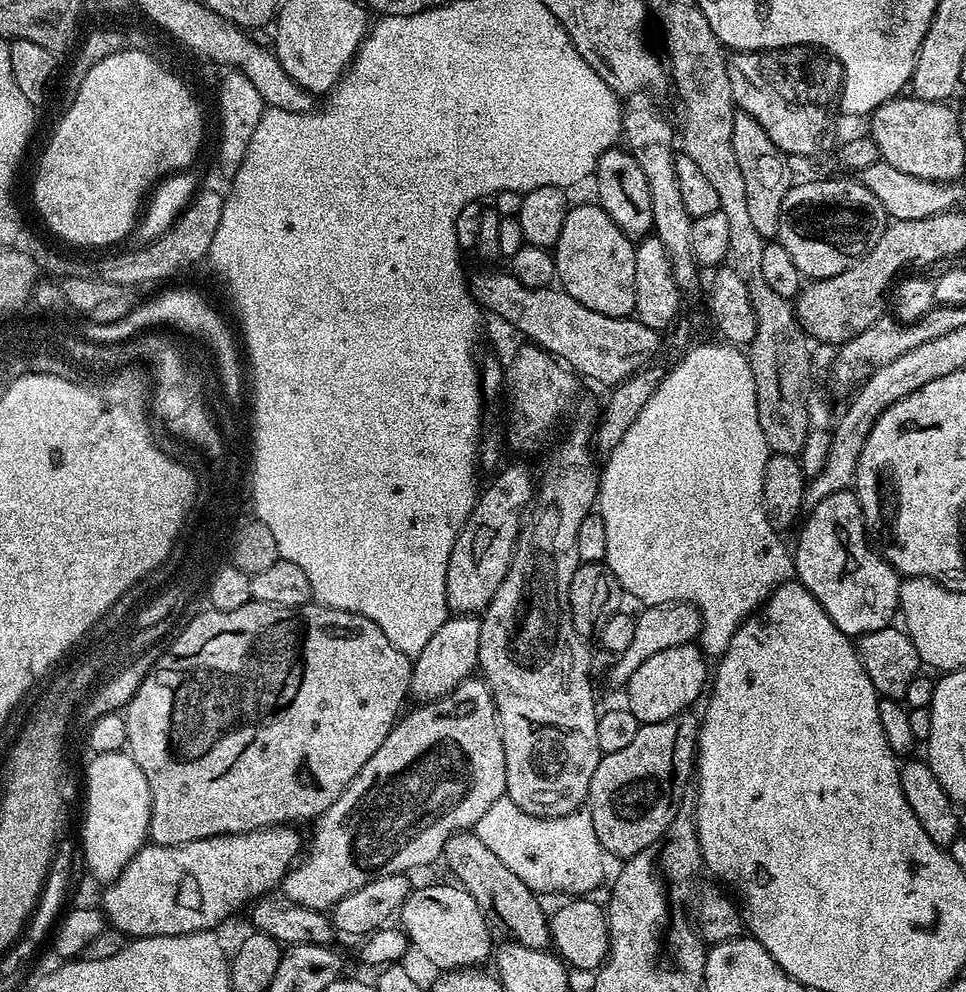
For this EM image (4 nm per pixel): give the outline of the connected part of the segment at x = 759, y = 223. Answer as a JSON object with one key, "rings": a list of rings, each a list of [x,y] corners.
{"rings":[[[743,114],[734,118],[732,145],[734,158],[738,158],[738,170],[742,170],[742,182],[746,182],[746,207],[754,230],[762,237],[775,237],[780,231],[782,198],[786,198],[794,183],[789,157],[770,142],[770,134],[766,134],[754,118]]]}

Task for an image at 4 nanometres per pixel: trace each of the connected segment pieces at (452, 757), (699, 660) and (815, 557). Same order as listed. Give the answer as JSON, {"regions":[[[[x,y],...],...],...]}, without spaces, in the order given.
{"regions":[[[[469,678],[463,680],[457,688],[449,694],[443,696],[441,700],[421,703],[420,708],[416,708],[412,713],[401,715],[398,723],[390,730],[386,742],[374,750],[374,758],[362,766],[362,770],[348,784],[344,793],[331,804],[324,813],[315,821],[316,833],[312,836],[312,853],[308,857],[305,855],[280,881],[279,891],[284,891],[283,899],[290,904],[297,904],[310,910],[318,910],[327,913],[346,894],[354,890],[362,890],[366,882],[374,882],[374,878],[385,876],[386,874],[408,873],[412,866],[423,863],[431,864],[441,859],[446,842],[456,832],[475,829],[480,818],[493,806],[496,799],[506,796],[506,758],[502,750],[502,738],[500,737],[500,727],[496,724],[496,704],[492,701],[492,693],[488,690],[488,685],[480,678]]],[[[695,643],[670,646],[670,650],[662,650],[659,654],[654,654],[654,658],[646,658],[646,662],[642,662],[638,670],[634,670],[634,674],[626,682],[626,707],[641,724],[669,720],[687,713],[691,709],[688,707],[699,698],[700,691],[702,696],[709,680],[709,661]]],[[[855,491],[835,492],[811,505],[808,521],[794,544],[794,576],[805,588],[809,588],[816,601],[830,614],[834,626],[845,632],[847,636],[859,638],[867,632],[882,630],[897,619],[900,607],[900,581],[895,568],[868,545],[868,536],[864,533],[866,521],[860,500]]]]}

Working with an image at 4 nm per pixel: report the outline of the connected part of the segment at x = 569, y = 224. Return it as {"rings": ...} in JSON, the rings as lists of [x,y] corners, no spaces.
{"rings":[[[599,203],[569,207],[566,222],[562,222],[562,234],[554,246],[554,255],[556,280],[562,291],[574,298],[574,302],[582,302],[582,306],[610,318],[631,317],[635,313],[636,244]]]}

